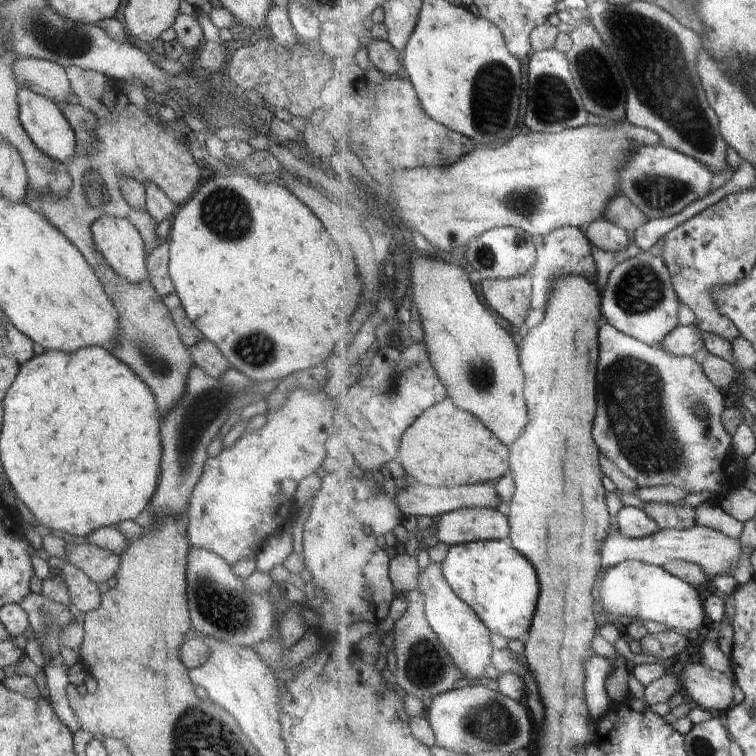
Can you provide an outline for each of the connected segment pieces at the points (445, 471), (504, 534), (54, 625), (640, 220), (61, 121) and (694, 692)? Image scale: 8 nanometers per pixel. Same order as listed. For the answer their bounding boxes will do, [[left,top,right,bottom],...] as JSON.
[[399,397,512,487],[439,508,513,548],[19,593,72,652],[605,194,651,233],[17,87,77,164],[676,662,737,713]]

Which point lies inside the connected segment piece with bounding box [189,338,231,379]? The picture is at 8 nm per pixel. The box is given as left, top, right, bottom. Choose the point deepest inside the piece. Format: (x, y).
(206, 357)

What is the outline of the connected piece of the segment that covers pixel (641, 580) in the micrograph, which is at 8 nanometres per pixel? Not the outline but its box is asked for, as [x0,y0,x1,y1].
[596,560,711,631]

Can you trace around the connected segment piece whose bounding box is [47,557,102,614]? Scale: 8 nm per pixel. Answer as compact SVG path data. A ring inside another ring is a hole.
M54 557L47 559L50 569L62 577L67 585L71 605L76 606L80 612L90 613L101 606L101 593L97 584L76 566Z

